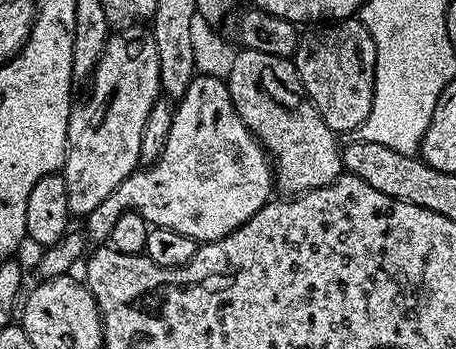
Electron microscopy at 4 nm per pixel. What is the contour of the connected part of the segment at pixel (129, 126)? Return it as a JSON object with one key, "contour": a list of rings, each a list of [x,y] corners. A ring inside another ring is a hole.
{"contour":[[[117,38],[110,41],[104,56],[95,68],[91,85],[88,87],[89,99],[69,115],[69,145],[65,151],[63,173],[67,184],[67,204],[70,215],[88,216],[131,176],[139,166],[139,144],[143,144],[143,128],[147,128],[147,116],[151,108],[162,97],[160,69],[154,61],[154,44],[141,38]]]}

